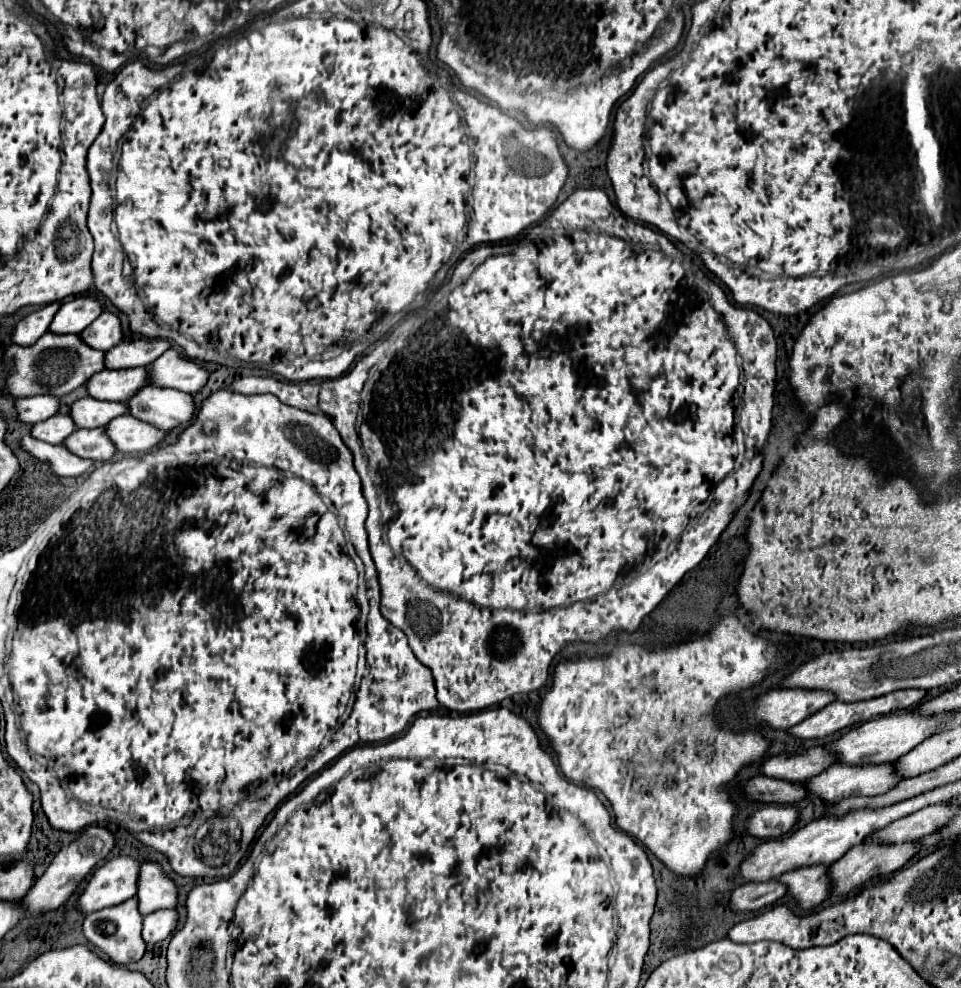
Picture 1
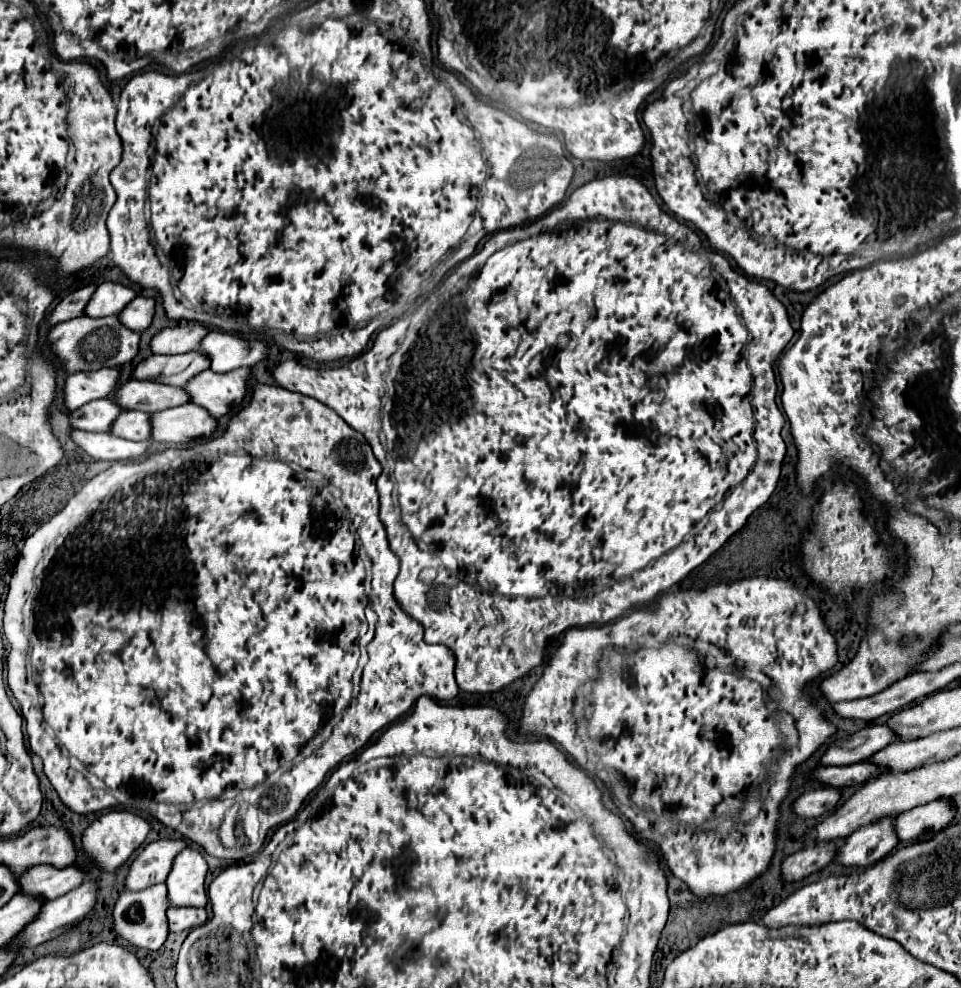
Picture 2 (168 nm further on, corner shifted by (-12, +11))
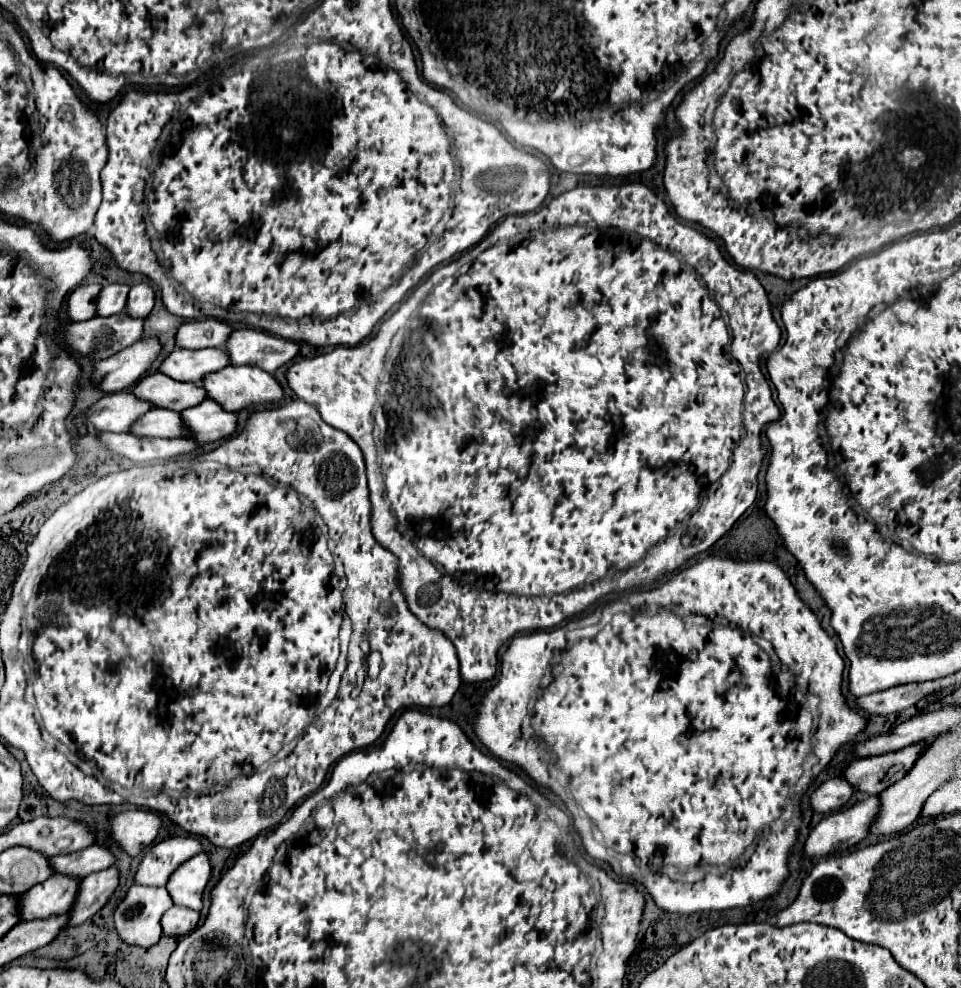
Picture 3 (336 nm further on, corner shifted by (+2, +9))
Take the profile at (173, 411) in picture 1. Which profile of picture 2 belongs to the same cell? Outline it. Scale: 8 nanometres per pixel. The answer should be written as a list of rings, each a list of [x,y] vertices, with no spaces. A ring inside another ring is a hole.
[[[242,367],[230,373],[204,371],[194,377],[184,389],[192,397],[192,403],[208,409],[214,417],[230,413],[236,405],[244,401],[252,385],[252,369]]]

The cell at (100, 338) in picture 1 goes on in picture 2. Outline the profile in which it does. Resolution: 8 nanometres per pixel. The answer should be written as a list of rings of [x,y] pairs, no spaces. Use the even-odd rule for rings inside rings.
[[[138,295],[136,299],[132,299],[126,305],[126,309],[122,309],[122,313],[118,317],[128,329],[144,331],[152,323],[154,307],[156,307],[156,301],[152,297],[140,297]]]

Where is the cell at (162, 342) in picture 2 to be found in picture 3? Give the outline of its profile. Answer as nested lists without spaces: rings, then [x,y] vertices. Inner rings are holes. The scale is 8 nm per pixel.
[[[198,319],[186,321],[176,331],[176,347],[180,349],[206,349],[206,347],[222,347],[224,339],[228,339],[228,331],[232,327],[218,319]]]

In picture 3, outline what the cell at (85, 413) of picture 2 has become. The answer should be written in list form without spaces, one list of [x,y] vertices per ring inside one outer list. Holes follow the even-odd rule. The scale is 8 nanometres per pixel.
[[[130,391],[108,393],[88,409],[88,421],[98,431],[124,433],[150,407],[148,401],[136,399]]]

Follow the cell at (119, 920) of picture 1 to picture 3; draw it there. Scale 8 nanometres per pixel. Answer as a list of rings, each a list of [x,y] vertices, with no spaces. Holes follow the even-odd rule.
[[[132,885],[124,899],[118,903],[114,911],[114,925],[120,935],[120,939],[128,945],[138,945],[138,947],[152,947],[154,943],[160,941],[162,937],[162,927],[160,927],[160,915],[172,907],[172,899],[166,891],[166,887],[144,887],[144,885]]]

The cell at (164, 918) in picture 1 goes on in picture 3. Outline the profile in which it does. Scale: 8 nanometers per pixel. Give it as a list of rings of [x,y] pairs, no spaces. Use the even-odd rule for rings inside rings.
[[[170,907],[162,919],[160,919],[160,925],[162,925],[162,931],[164,935],[186,935],[190,933],[192,929],[196,929],[198,925],[198,919],[200,919],[200,913],[198,911],[192,911],[192,909],[184,909],[184,907]]]

